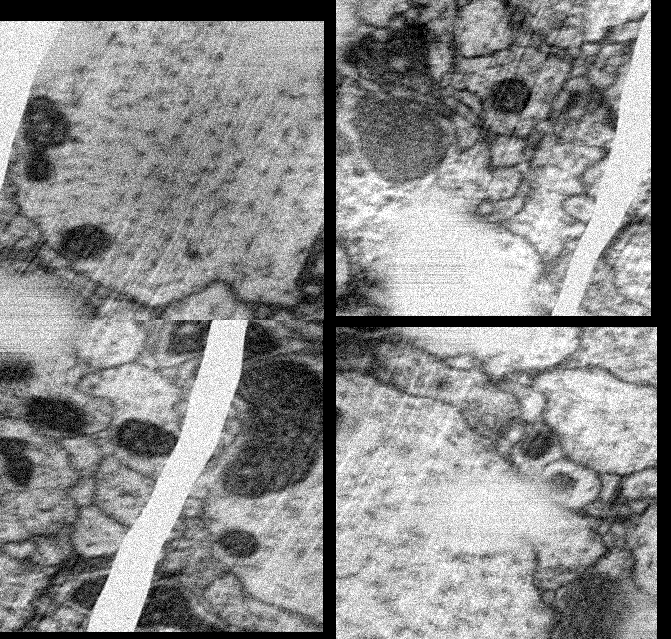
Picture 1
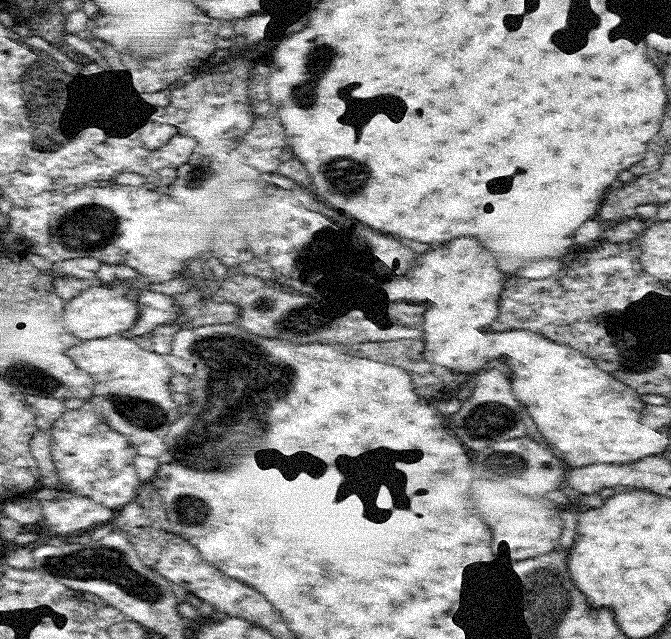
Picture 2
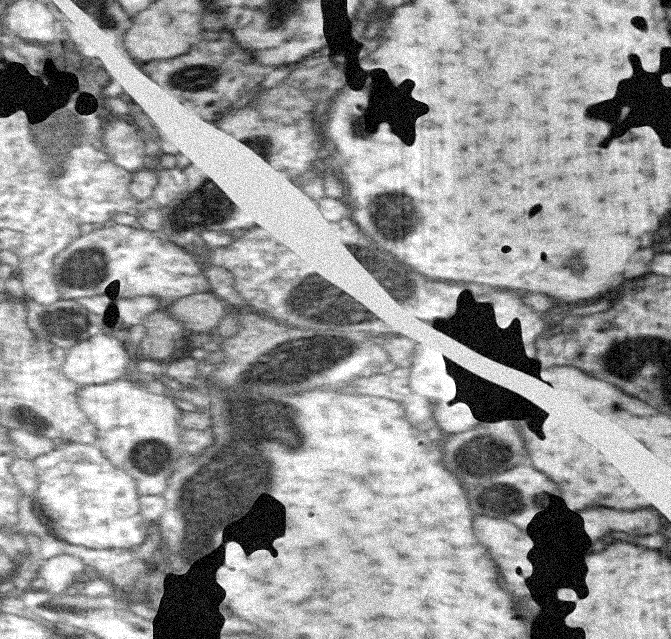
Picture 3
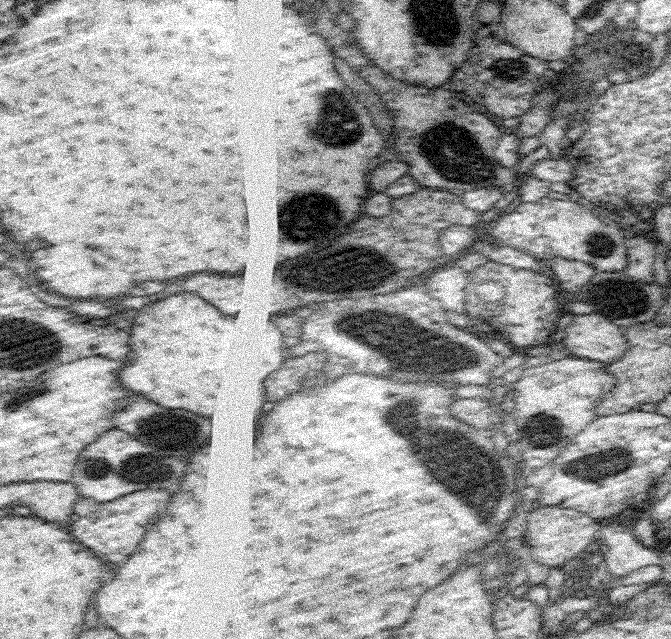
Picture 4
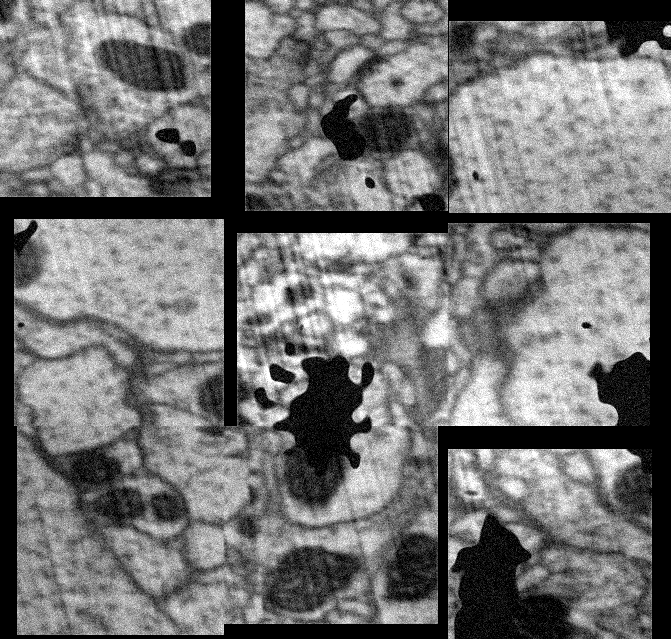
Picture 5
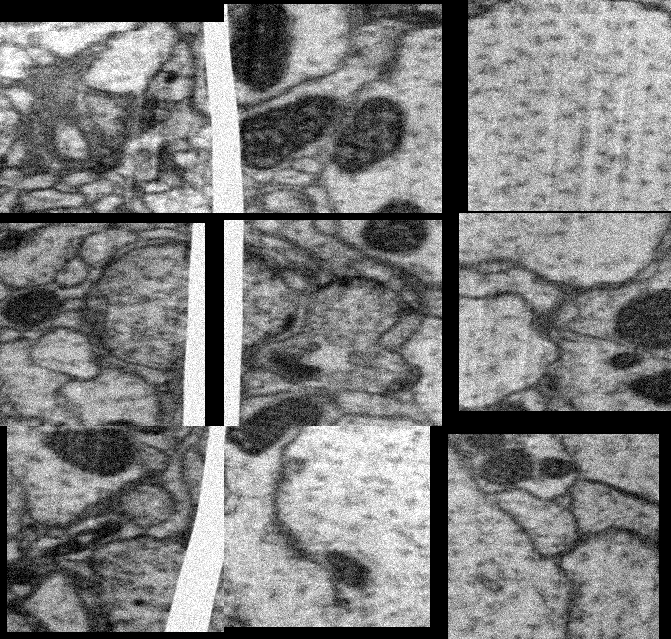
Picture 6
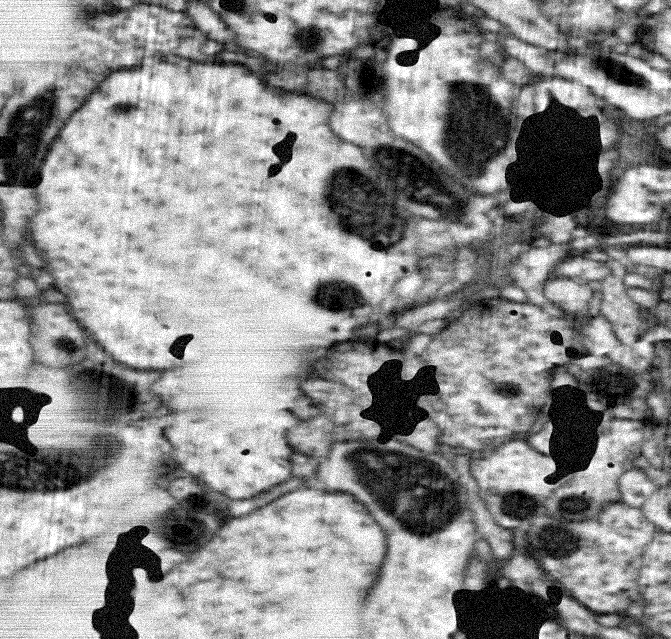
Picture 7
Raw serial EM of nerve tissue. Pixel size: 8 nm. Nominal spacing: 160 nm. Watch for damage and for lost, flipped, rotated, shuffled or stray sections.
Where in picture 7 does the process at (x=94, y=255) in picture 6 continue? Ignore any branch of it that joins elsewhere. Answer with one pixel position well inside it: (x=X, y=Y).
(x=572, y=298)

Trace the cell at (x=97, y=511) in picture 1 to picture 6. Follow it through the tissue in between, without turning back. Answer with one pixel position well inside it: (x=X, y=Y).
(x=54, y=601)

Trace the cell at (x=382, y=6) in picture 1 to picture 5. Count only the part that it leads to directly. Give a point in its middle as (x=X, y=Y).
(x=344, y=306)

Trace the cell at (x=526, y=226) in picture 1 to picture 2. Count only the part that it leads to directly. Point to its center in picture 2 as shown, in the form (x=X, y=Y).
(x=205, y=119)

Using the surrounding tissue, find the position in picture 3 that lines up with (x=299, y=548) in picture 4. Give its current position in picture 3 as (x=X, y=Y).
(x=389, y=576)

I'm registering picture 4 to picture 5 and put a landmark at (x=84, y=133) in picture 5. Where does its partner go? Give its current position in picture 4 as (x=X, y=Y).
(x=653, y=536)

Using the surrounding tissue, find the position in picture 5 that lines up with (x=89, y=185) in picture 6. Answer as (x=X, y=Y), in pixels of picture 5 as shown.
(x=419, y=6)

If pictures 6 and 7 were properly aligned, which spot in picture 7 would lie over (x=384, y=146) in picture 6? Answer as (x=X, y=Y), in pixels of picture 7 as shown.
(x=345, y=204)

